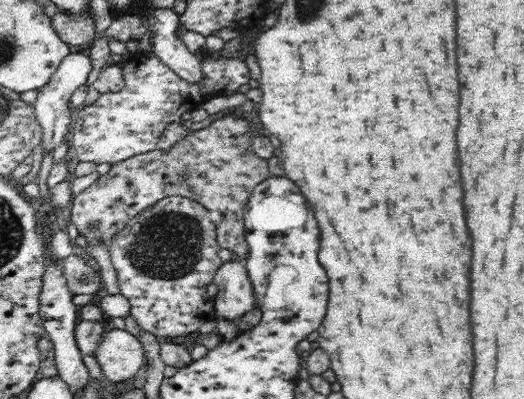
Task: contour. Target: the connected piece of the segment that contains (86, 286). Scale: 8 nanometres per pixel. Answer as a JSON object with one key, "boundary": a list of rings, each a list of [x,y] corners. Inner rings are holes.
{"boundary":[[[71,254],[63,260],[63,273],[73,296],[94,294],[103,287],[99,271],[93,269],[81,256]]]}

